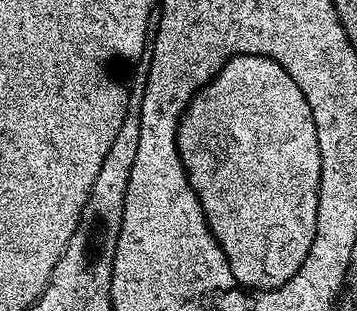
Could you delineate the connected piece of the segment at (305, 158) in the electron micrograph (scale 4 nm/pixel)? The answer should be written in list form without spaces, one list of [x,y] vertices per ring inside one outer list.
[[[250,53],[232,57],[195,94],[191,103],[185,108],[185,114],[181,116],[181,122],[177,128],[177,150],[189,176],[191,187],[203,207],[210,231],[218,235],[233,233],[229,238],[224,238],[223,248],[227,255],[227,263],[237,277],[238,285],[246,289],[274,289],[287,283],[287,279],[291,279],[291,275],[295,275],[295,271],[299,271],[299,267],[303,267],[303,259],[307,259],[307,255],[311,251],[311,243],[315,239],[315,223],[317,222],[319,191],[321,190],[319,135],[315,127],[315,119],[311,115],[311,103],[307,103],[307,98],[304,97],[303,91],[299,91],[295,79],[291,79],[291,75],[287,75],[285,68],[270,57],[251,55]]]

